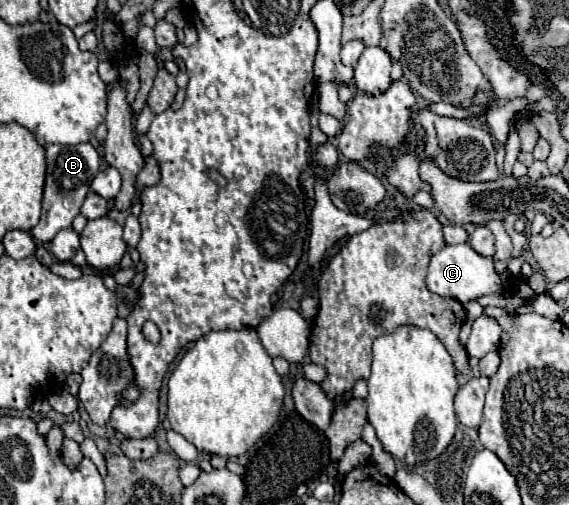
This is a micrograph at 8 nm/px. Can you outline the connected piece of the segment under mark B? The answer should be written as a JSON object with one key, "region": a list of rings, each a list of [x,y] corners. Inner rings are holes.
{"region":[[[90,143],[78,145],[46,145],[46,187],[44,187],[44,201],[42,201],[42,217],[40,223],[30,231],[38,241],[52,241],[52,237],[66,227],[72,227],[72,219],[80,213],[84,197],[90,189],[92,177],[98,173],[100,155]]]}

